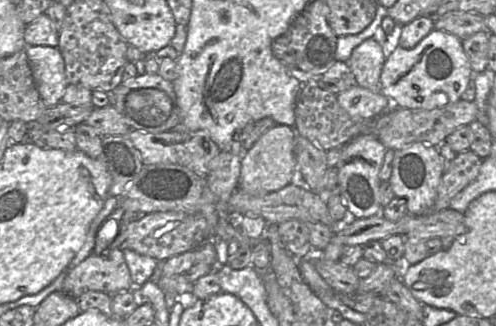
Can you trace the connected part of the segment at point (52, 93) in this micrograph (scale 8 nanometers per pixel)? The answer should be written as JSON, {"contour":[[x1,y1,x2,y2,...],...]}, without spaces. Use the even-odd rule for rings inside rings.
{"contour":[[26,46,25,49,36,88,46,108,56,106,68,85,60,50,50,46]]}

